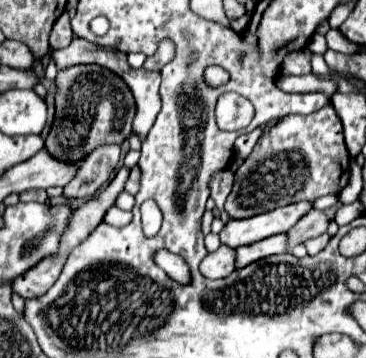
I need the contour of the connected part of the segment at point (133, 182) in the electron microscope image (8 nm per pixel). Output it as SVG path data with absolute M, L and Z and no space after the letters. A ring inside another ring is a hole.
M138 165L130 171L130 177L128 177L124 189L126 189L130 195L134 195L134 193L140 189L140 167L138 167Z

